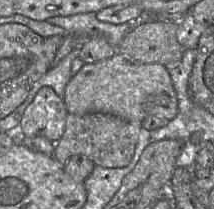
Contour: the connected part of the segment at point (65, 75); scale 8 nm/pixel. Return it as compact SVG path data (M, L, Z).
M79 47L72 50L56 66L51 67L37 82L35 82L26 99L21 103L23 107L27 108L37 92L45 86L52 88L58 96L63 98L65 88L72 78L72 63L78 58L78 52Z

